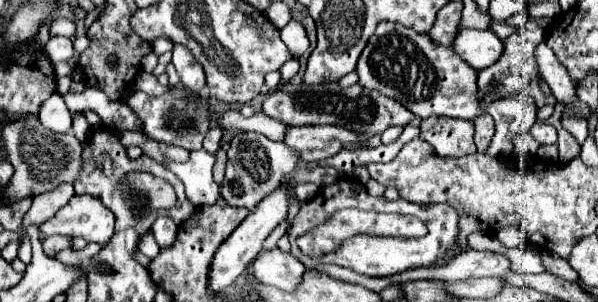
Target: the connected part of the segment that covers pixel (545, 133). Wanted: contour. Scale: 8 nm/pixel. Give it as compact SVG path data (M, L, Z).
M536 123L530 133L534 135L534 139L542 145L548 145L548 143L556 143L556 129L548 123Z

